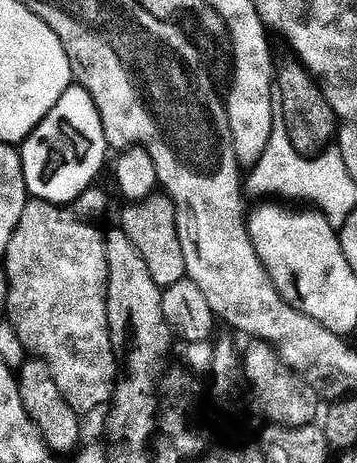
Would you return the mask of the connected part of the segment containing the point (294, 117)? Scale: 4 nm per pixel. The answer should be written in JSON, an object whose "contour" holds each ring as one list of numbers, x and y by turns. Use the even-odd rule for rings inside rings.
{"contour":[[294,58,279,63,274,80,278,102,282,106,282,125,291,136,291,146,303,158,323,153,337,135,338,119,321,92,319,81]]}

